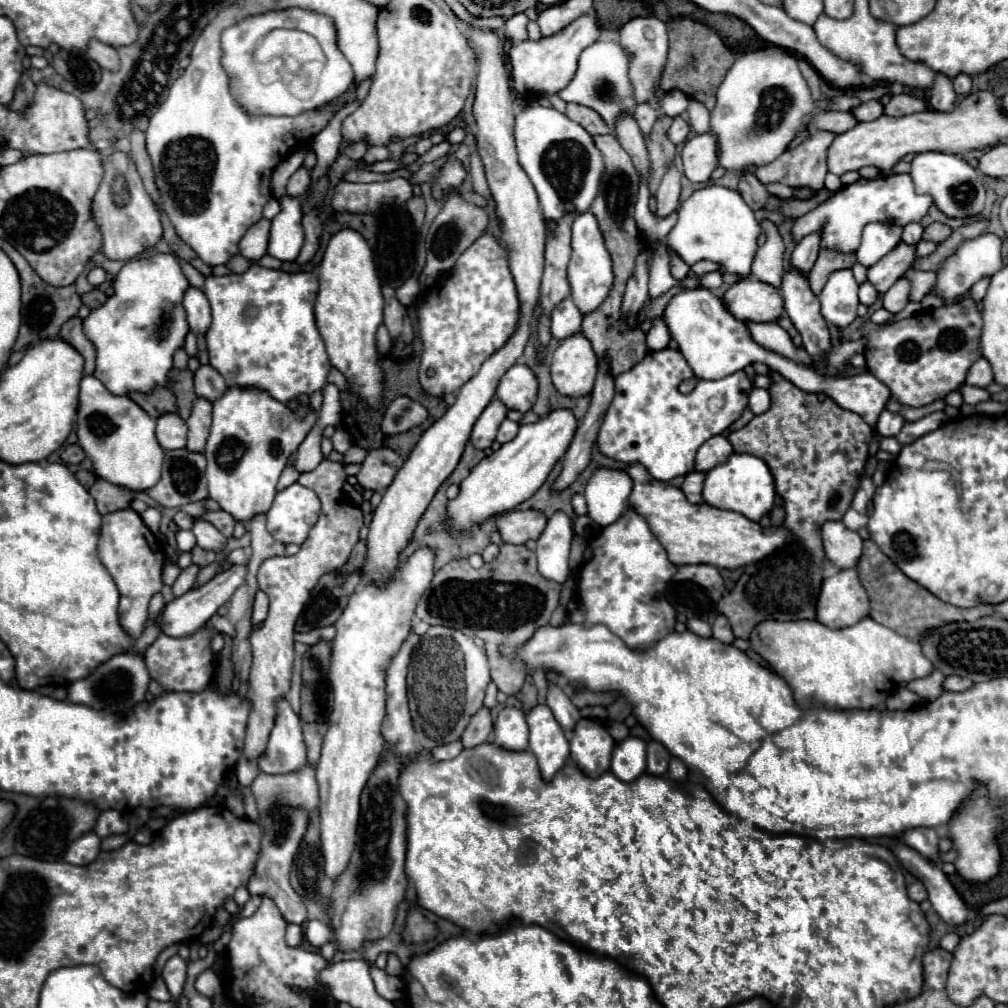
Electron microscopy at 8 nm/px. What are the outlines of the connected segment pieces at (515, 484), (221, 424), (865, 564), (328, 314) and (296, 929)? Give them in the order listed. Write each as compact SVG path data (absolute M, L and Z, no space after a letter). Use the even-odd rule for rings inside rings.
M553 409L545 417L535 423L521 425L517 437L489 457L485 457L467 479L461 483L461 493L457 499L449 501L449 525L455 531L469 529L471 525L479 525L485 519L507 513L515 509L519 503L529 499L547 479L553 465L565 455L573 435L577 429L577 417L571 409Z
M229 387L213 401L213 421L205 447L209 497L237 521L247 521L259 513L267 513L275 499L275 487L289 455L297 451L315 421L317 413L313 409L299 419L285 403L279 403L263 389Z
M871 539L865 541L863 545L863 555L859 561L859 579L869 595L871 605L869 617L913 641L919 641L927 629L935 629L953 621L975 621L995 613L995 605L989 603L979 603L969 609L943 603L939 597L931 595L925 587L903 575L903 571L899 571L899 567L891 559L887 559L887 555L883 555L881 549Z
M341 229L327 243L319 265L315 319L319 333L327 343L331 365L349 379L355 393L359 393L369 405L377 407L383 391L383 371L377 365L379 355L375 347L375 331L383 323L383 295L373 251L355 229Z
M287 925L285 939L287 939L287 943L291 947L297 947L303 941L303 929L301 929L301 925Z

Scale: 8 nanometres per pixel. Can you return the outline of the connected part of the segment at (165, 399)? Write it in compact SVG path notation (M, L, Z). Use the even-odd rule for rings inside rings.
M155 387L151 393L135 393L131 391L131 399L141 405L149 415L159 417L161 413L175 413L175 397L171 395L171 391L167 387Z

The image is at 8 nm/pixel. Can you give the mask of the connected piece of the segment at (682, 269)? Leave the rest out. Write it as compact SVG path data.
M669 249L669 257L671 257L671 275L677 279L677 281L683 281L689 273L689 265L683 263L683 259L679 259L679 255L675 255L671 249Z

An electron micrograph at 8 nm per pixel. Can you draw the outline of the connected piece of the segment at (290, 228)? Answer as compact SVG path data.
M283 197L279 199L281 203L281 213L271 221L271 235L269 235L269 249L267 253L271 257L277 257L281 261L295 261L303 241L305 233L301 227L301 203L303 197Z

